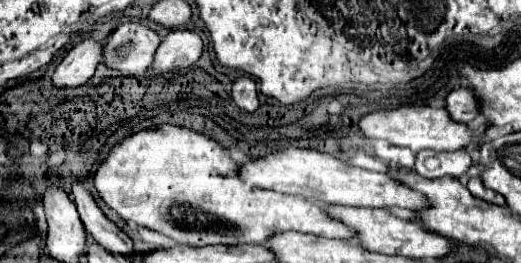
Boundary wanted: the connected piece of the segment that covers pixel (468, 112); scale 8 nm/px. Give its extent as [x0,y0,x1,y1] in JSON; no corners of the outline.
[448,88,480,122]

